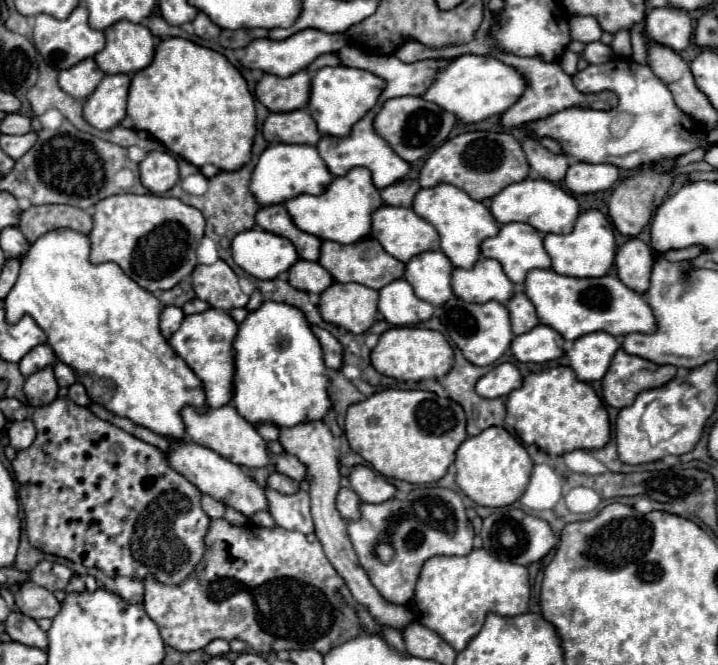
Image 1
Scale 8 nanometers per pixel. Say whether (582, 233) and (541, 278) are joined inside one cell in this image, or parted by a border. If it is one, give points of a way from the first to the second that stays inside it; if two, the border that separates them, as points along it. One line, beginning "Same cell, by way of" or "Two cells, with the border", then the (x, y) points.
Two cells, with the border (551, 268), (552, 270), (555, 270), (555, 273), (560, 273), (569, 277), (580, 278), (603, 277), (603, 275), (608, 275), (612, 272)

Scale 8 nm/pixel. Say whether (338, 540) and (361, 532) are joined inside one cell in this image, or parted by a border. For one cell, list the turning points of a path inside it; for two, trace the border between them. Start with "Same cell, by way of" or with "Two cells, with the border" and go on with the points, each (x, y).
Two cells, with the border (348, 522), (347, 531), (349, 532), (353, 549), (357, 553), (357, 557), (359, 557), (359, 563), (365, 568), (371, 583), (375, 586)

